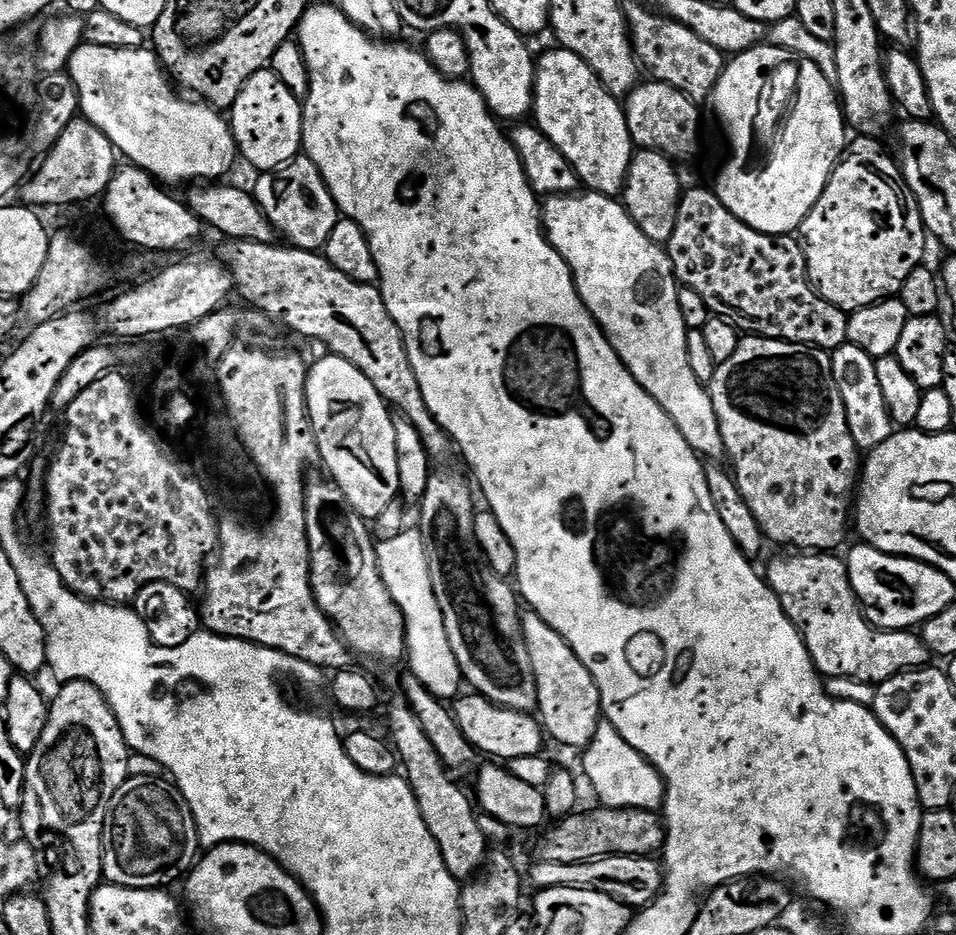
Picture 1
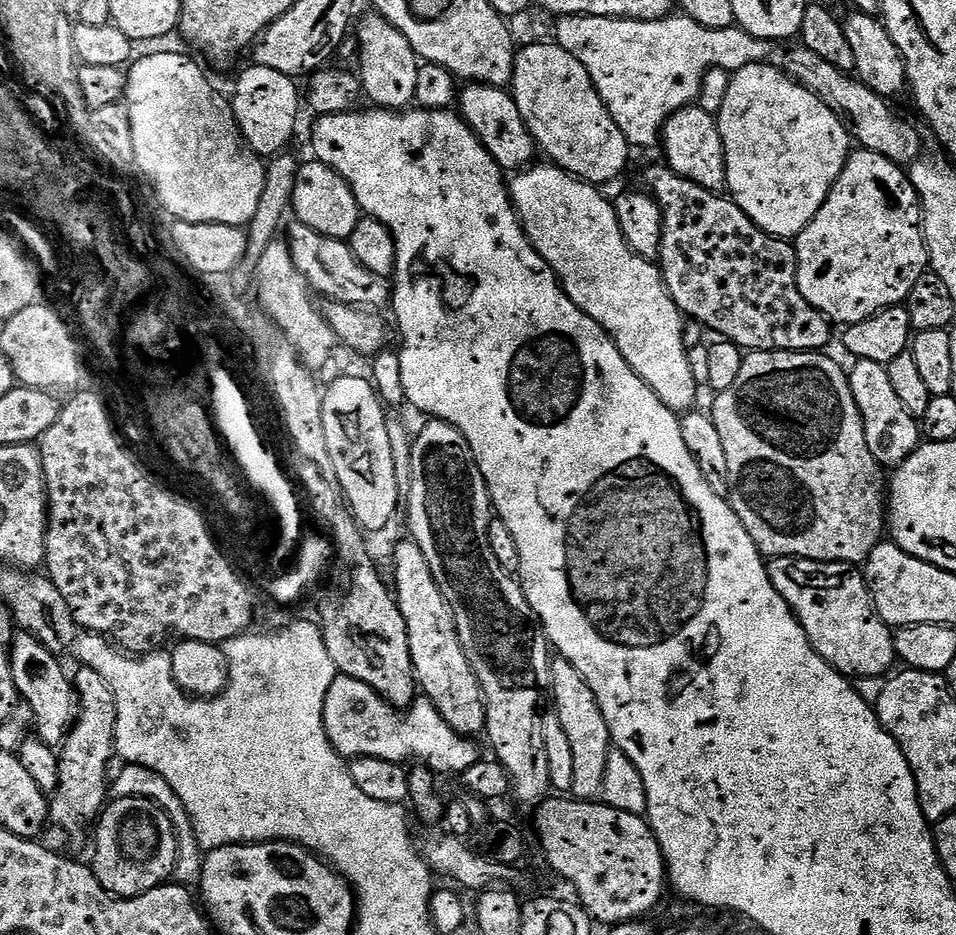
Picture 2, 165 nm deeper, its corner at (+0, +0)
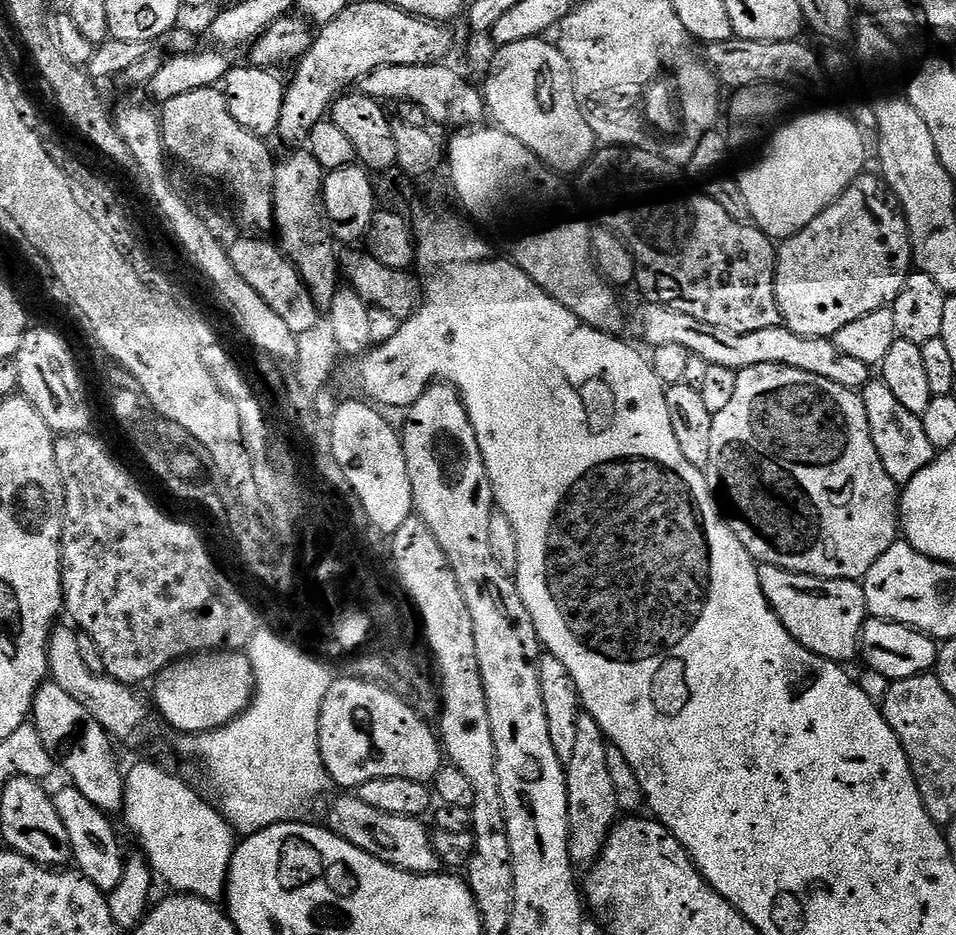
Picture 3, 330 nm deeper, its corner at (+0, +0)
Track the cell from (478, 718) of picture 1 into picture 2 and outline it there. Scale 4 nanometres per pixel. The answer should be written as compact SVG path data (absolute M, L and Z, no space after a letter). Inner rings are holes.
M337 674L326 694L324 725L334 750L345 758L386 758L386 762L403 765L407 765L408 760L416 760L412 762L426 762L427 767L436 774L463 774L481 759L482 752L476 749L477 741L454 731L428 699L417 699L415 712L416 728L412 725L407 711L387 704L377 692L366 686L366 682L358 682L358 678Z

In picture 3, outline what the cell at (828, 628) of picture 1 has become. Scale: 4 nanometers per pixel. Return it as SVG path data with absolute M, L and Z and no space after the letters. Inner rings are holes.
M773 564L759 565L758 582L782 626L802 647L841 666L847 665L847 660L857 659L860 635L869 619L863 583L787 572Z

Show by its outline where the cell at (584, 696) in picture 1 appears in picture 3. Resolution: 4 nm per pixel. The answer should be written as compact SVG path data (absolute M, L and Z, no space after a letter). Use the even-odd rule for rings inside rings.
M582 714L578 718L578 735L574 754L566 761L566 786L568 787L568 849L573 865L591 865L600 857L608 834L618 820L614 782L610 779L610 766L606 762L609 743L604 739L604 731L594 722L594 718Z

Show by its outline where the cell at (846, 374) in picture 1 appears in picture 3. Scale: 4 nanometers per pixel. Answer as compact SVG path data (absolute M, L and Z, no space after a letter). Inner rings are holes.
M882 379L869 380L862 395L866 418L870 418L870 438L874 438L874 446L878 450L878 458L882 458L882 466L886 466L886 474L894 478L897 486L908 484L934 458L930 438L926 438L926 430L922 430L920 418L910 414L910 410L906 410L906 406L894 398L890 386L886 386Z

